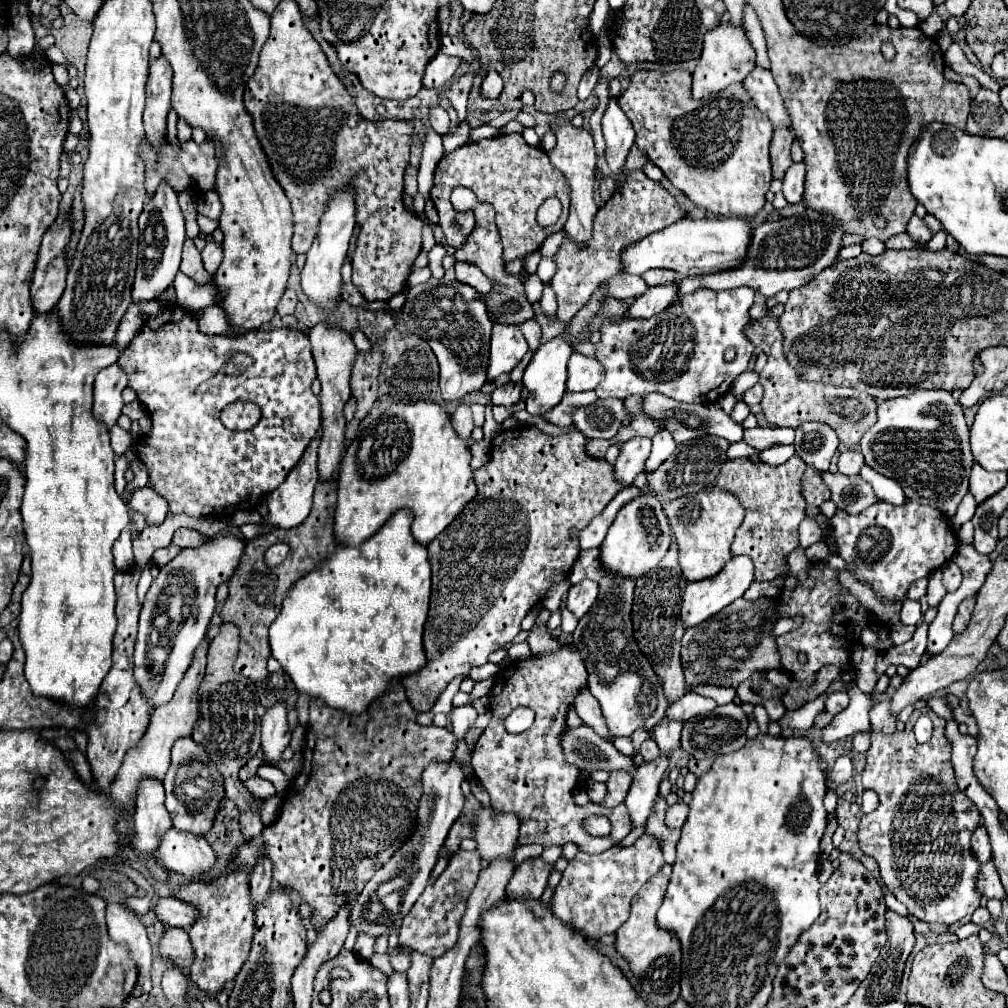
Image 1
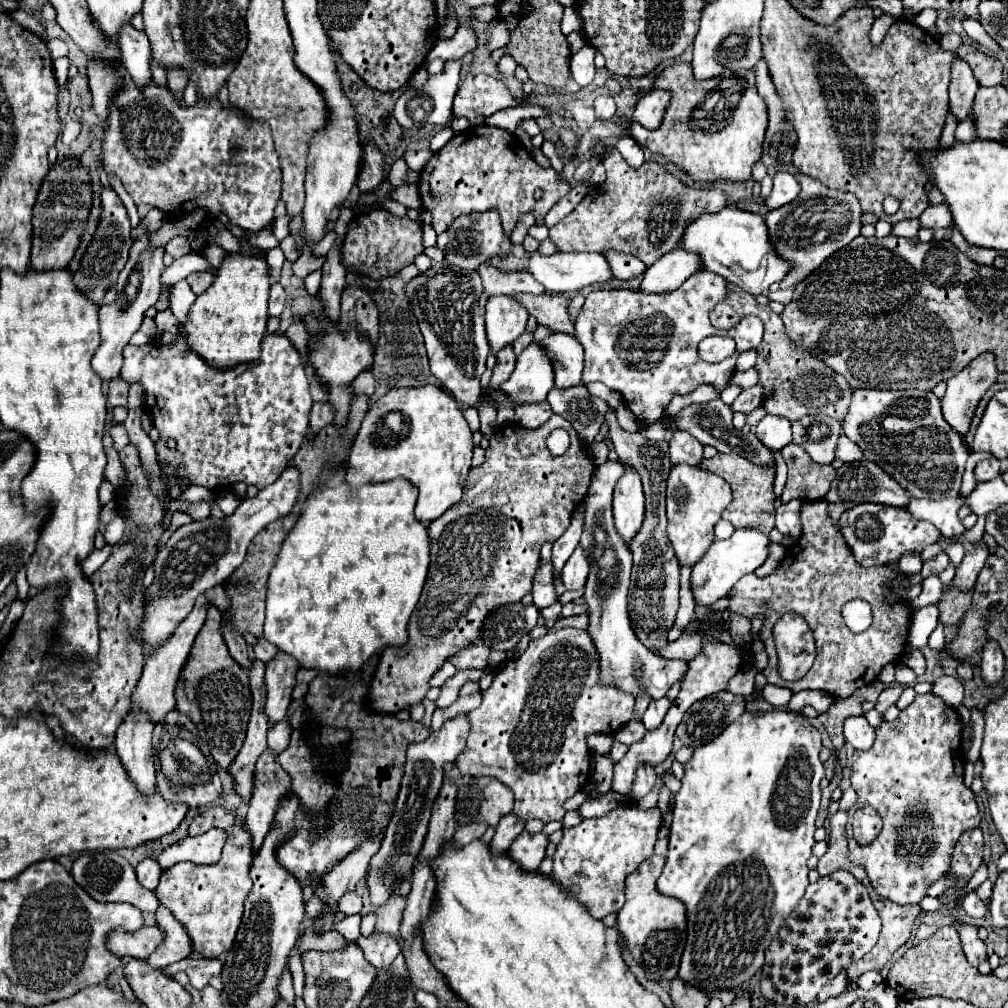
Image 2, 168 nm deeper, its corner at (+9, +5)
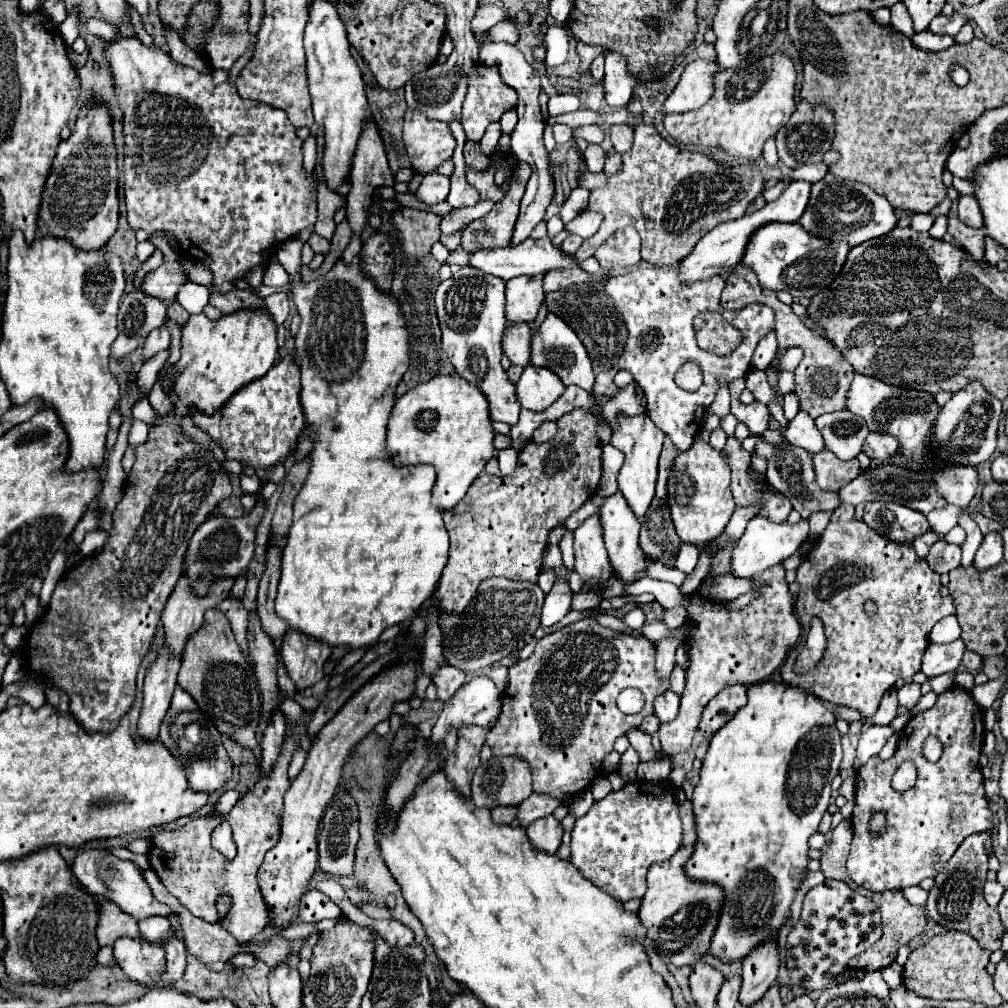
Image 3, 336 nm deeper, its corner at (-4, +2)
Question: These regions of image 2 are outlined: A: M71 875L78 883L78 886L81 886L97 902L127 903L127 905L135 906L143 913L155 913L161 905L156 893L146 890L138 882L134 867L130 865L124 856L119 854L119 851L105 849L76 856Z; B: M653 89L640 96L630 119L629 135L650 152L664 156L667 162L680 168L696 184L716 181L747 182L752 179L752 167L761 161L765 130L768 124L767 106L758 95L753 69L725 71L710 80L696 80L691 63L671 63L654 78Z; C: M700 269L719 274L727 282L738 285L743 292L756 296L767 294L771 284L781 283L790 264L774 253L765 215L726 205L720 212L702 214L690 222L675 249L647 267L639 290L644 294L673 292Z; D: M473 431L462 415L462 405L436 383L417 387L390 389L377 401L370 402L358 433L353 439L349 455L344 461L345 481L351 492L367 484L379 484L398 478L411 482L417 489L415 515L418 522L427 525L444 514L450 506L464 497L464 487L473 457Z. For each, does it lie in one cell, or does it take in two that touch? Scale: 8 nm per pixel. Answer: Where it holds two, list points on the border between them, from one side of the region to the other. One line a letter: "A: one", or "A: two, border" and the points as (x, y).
A: one
B: two, border (653, 89), (662, 88), (669, 95), (660, 123), (650, 129), (630, 120)
C: two, border (675, 249), (684, 249), (693, 253), (698, 258), (701, 268)
D: one

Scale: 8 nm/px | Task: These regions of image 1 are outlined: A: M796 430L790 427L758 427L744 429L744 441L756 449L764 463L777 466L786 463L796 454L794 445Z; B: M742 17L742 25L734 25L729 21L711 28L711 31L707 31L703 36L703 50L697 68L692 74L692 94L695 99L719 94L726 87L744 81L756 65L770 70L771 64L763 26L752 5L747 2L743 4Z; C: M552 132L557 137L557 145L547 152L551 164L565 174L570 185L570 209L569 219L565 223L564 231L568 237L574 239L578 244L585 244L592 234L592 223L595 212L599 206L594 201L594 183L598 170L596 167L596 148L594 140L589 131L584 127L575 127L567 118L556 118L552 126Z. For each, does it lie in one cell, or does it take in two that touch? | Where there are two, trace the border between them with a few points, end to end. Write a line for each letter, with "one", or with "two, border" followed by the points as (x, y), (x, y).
A: two, border (791, 444), (774, 445), (758, 452)
B: two, border (742, 25), (755, 51), (755, 62), (757, 64)
C: one

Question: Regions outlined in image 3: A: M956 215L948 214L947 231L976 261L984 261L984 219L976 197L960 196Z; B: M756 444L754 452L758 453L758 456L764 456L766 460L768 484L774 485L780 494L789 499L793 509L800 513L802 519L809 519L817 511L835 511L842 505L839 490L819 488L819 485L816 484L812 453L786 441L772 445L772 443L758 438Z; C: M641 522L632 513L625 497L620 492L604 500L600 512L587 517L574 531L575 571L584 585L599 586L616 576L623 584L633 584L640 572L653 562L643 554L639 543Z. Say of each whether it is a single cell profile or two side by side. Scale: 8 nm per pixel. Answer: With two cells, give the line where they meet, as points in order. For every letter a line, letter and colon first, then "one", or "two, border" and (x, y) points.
A: two, border (955, 215), (970, 226), (983, 228)
B: one
C: two, border (600, 512), (599, 521), (602, 527), (602, 539), (613, 574)

